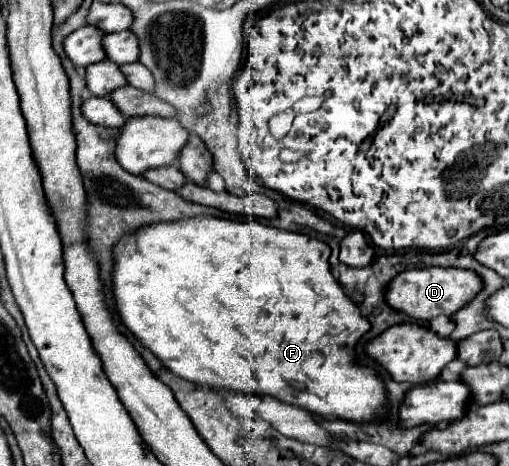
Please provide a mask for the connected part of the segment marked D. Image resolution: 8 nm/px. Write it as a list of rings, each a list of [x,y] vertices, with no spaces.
[[[426,267],[426,269],[410,269],[398,273],[388,289],[386,289],[386,303],[400,311],[410,315],[418,321],[430,321],[432,317],[446,315],[452,317],[456,311],[466,307],[484,287],[484,281],[478,273],[470,269],[454,269],[454,267]]]

